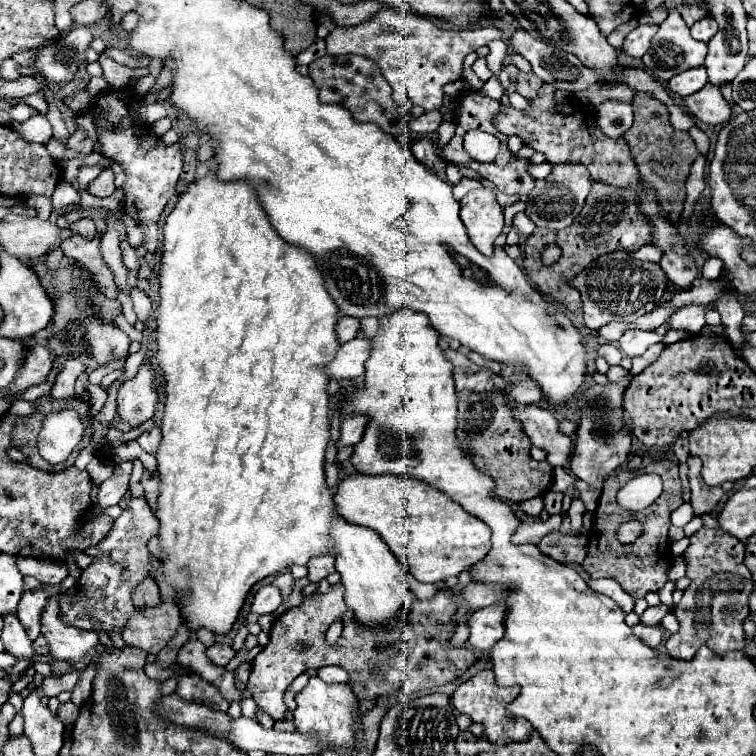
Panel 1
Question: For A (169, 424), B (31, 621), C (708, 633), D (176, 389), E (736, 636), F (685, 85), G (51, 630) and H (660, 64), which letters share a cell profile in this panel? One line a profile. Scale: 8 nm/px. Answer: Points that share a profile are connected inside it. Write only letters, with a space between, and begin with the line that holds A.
A D
B
C E
F
G
H

